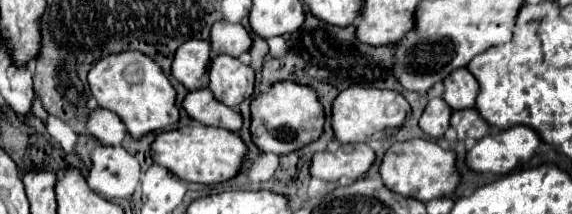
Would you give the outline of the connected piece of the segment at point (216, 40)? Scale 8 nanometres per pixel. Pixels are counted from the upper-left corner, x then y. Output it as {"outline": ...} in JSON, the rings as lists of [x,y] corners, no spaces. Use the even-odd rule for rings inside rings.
{"outline":[[[216,21],[210,29],[210,49],[212,55],[230,55],[238,57],[240,53],[250,49],[250,33],[240,23]]]}

